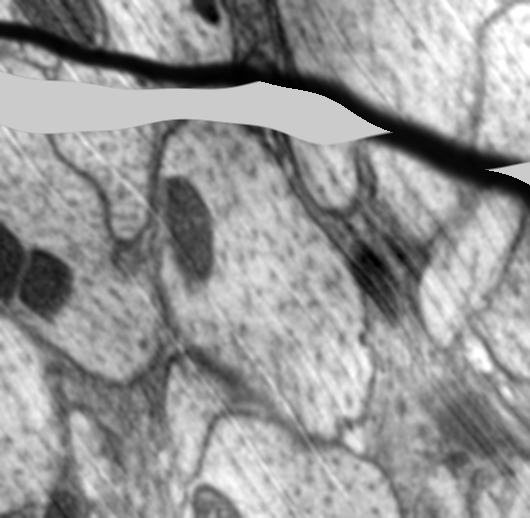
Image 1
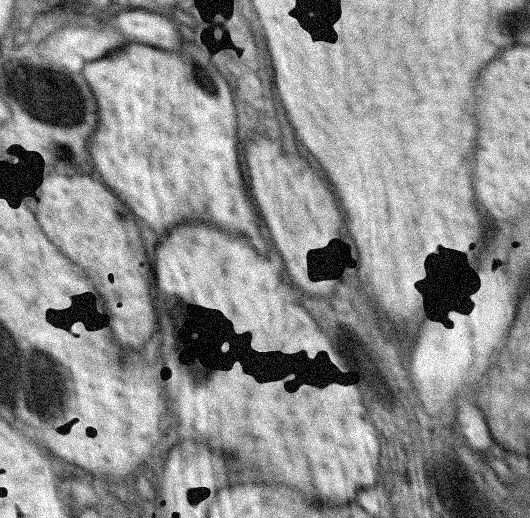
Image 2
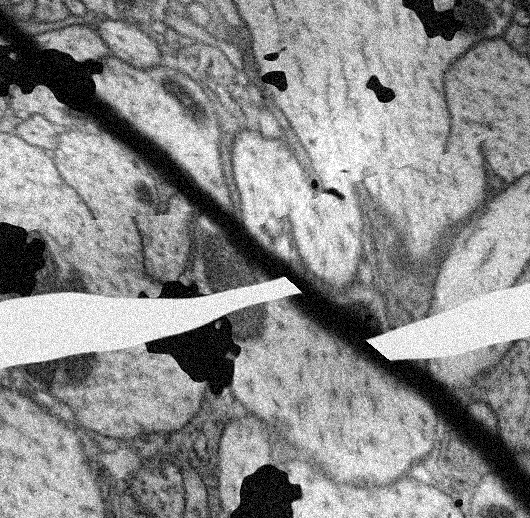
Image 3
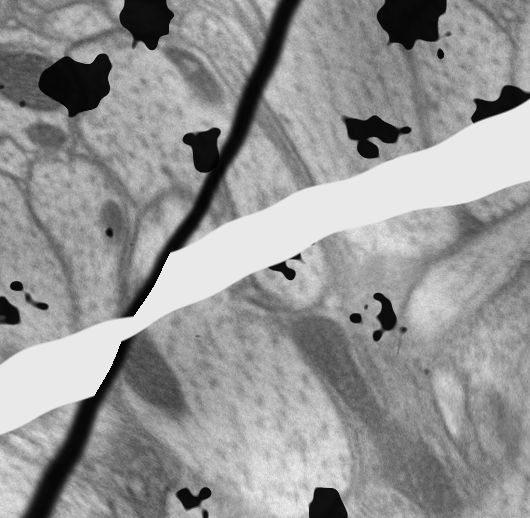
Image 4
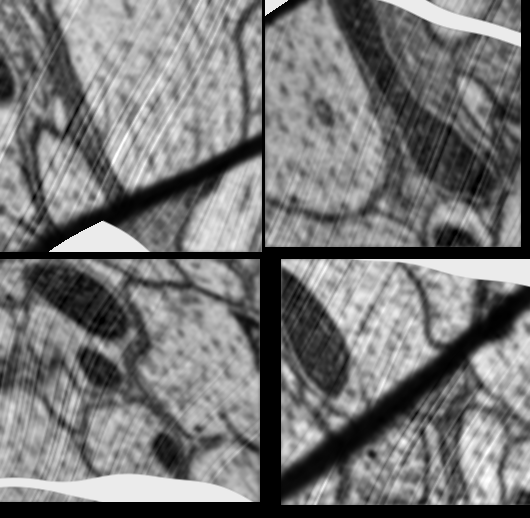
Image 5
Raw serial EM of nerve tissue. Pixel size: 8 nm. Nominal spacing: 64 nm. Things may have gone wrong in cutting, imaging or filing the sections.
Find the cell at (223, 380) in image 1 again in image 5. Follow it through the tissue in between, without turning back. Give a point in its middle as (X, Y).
(482, 434)

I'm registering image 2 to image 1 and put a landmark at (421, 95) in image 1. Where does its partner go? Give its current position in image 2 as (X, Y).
(425, 140)

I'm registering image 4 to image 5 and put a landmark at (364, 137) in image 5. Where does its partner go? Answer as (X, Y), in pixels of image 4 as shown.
(332, 455)

